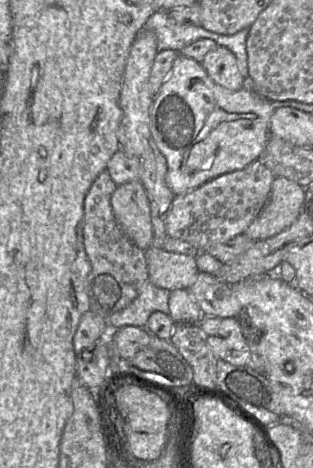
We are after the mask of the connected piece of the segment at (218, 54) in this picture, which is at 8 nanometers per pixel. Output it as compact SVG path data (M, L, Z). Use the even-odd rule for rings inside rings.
M217 45L204 56L201 65L217 85L232 91L247 87L247 80L238 68L236 56L226 47Z

